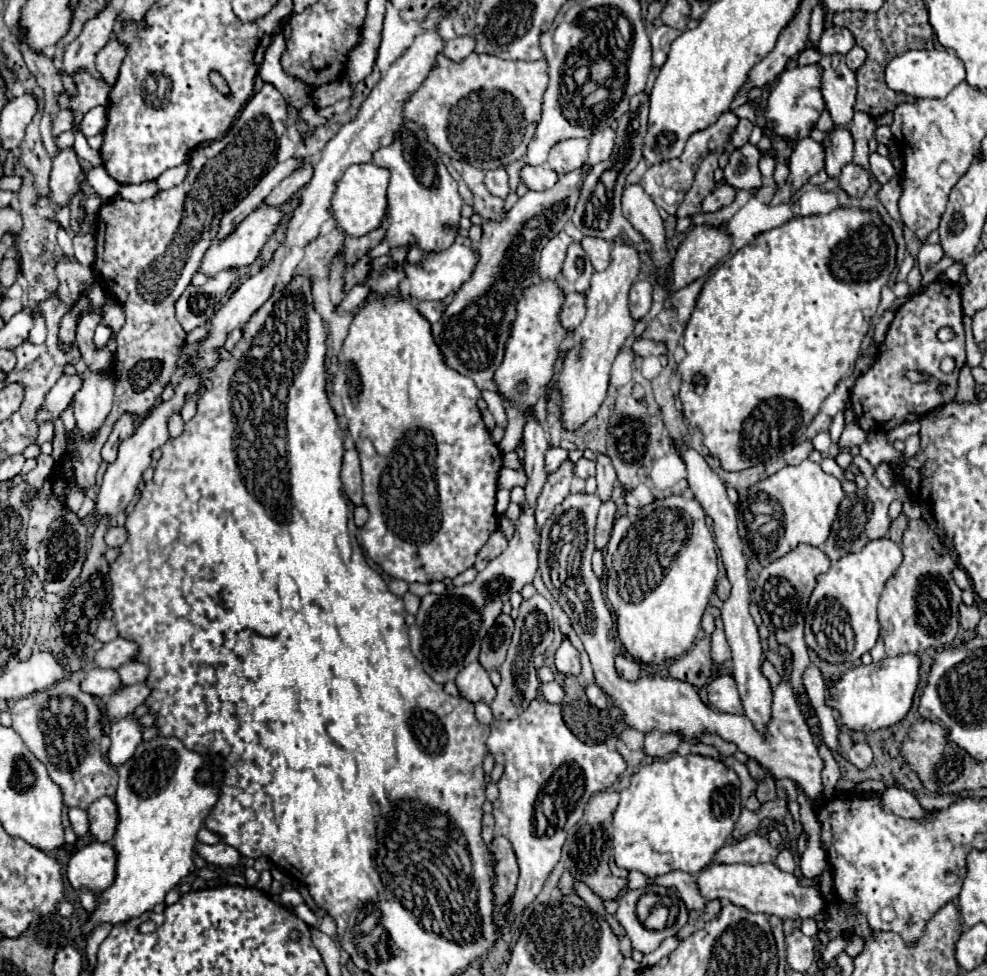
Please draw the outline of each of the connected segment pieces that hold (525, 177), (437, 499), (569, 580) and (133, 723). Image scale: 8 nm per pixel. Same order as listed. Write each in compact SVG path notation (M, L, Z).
M524 166L520 178L530 190L538 190L538 192L552 188L558 182L558 174L548 166Z
M370 292L366 296L364 304L354 314L354 320L350 324L350 330L348 330L348 336L342 344L342 350L338 352L338 370L336 370L336 376L332 380L332 392L336 396L340 396L340 400L344 404L344 414L348 420L348 432L354 440L354 446L356 446L356 450L360 454L360 462L362 462L364 506L370 512L368 522L360 530L362 546L364 546L366 554L376 564L380 564L388 576L400 578L408 584L412 584L412 582L426 584L426 582L438 582L444 578L456 578L464 570L472 568L480 548L486 544L488 536L498 528L498 514L494 510L494 504L496 504L498 474L502 468L502 452L500 452L498 444L492 440L490 430L486 428L482 414L476 406L476 402L480 400L480 388L476 388L472 378L462 376L460 372L448 368L448 364L444 362L444 356L442 356L434 336L432 336L430 322L416 310L414 300L410 300L408 296L402 296L402 294L380 296L376 292Z
M570 494L566 496L548 518L548 524L542 528L540 536L540 570L544 584L558 600L562 610L568 614L574 632L580 636L584 650L590 656L596 684L610 696L612 704L620 710L626 726L636 728L644 734L652 730L660 732L678 732L686 740L698 738L702 732L716 732L728 742L734 742L740 752L750 758L762 762L776 778L794 780L808 798L816 798L824 792L822 770L824 762L818 756L818 750L812 742L812 734L808 724L796 706L790 682L782 680L782 684L774 690L772 704L772 720L766 734L758 734L752 722L742 714L720 714L710 710L698 696L698 690L674 678L660 676L644 676L636 682L628 682L622 678L614 666L616 642L614 642L614 620L602 596L602 584L594 576L590 558L594 554L594 526L596 514L600 508L600 498L596 494Z
M132 714L114 722L110 730L110 740L112 740L112 746L108 752L110 764L120 766L122 762L126 762L134 754L136 746L142 742L142 732L144 728L140 726L140 720L134 718Z

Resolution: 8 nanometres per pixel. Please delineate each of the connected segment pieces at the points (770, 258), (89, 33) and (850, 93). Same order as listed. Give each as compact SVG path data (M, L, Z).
M836 208L822 216L792 218L790 222L778 228L758 234L750 244L746 244L736 254L732 254L726 262L722 262L720 268L712 276L708 276L684 332L682 346L686 350L686 358L678 364L678 372L684 378L680 388L680 400L682 400L684 416L690 422L690 428L700 430L702 444L710 450L712 456L720 458L724 470L734 472L734 470L744 470L760 462L768 462L770 458L778 456L786 446L792 446L806 434L806 428L812 422L812 418L818 414L824 398L832 394L838 382L850 374L854 360L860 354L862 340L868 334L874 314L878 310L880 290L882 286L888 284L888 278L894 266L896 266L896 242L894 242L890 226L882 222L882 216L876 210Z
M112 4L106 6L104 12L100 12L96 18L88 20L82 34L68 44L62 60L62 72L68 76L74 76L80 70L90 72L96 78L101 74L96 69L96 54L108 44L116 22L116 10Z
M842 54L822 56L822 96L826 110L832 116L836 126L848 126L854 116L854 98L856 98L856 74L846 66Z

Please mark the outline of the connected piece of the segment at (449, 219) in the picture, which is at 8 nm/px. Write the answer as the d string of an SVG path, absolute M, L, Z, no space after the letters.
M412 130L400 132L392 146L376 152L374 164L390 170L390 186L386 212L388 230L384 240L368 252L372 260L388 254L392 248L410 250L412 246L418 246L424 254L442 252L454 244L456 236L466 234L460 228L460 212L464 202L458 194L458 184L444 168L436 146L428 144L424 136L416 136Z

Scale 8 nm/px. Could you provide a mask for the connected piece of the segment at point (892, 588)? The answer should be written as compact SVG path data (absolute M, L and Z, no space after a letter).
M920 518L920 520L910 520L908 528L904 532L904 540L902 540L902 554L904 560L900 564L900 568L896 570L896 576L892 576L892 580L888 580L880 604L878 604L878 622L882 628L882 640L884 640L884 648L886 648L886 656L894 658L894 656L904 656L904 654L922 654L928 648L934 650L944 650L950 648L956 632L958 632L958 620L960 620L960 604L962 604L962 590L958 588L958 584L952 578L952 570L958 568L956 560L952 558L952 552L946 544L942 544L942 540L938 538L938 534Z

